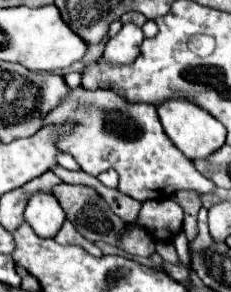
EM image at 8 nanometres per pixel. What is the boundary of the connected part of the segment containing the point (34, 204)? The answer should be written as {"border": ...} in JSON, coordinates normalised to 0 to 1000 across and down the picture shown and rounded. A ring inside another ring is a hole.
{"border":[[[165,658],[165,671],[121,692],[104,753],[173,815],[234,815],[268,781],[286,733],[216,658]]]}

